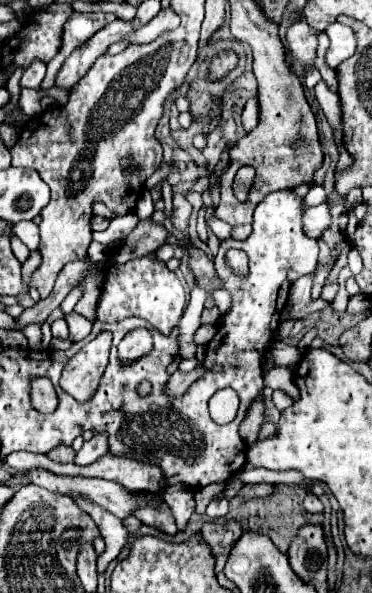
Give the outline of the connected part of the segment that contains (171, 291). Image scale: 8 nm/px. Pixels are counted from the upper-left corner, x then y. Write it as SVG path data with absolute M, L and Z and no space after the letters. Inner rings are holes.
M149 254L143 258L131 260L127 264L113 262L109 266L105 274L101 298L97 304L97 320L115 322L115 320L123 320L129 316L137 316L137 318L149 320L153 328L169 336L171 330L177 326L185 310L185 304L187 300L185 300L185 290L183 290L181 280L163 262L157 262L155 256Z

